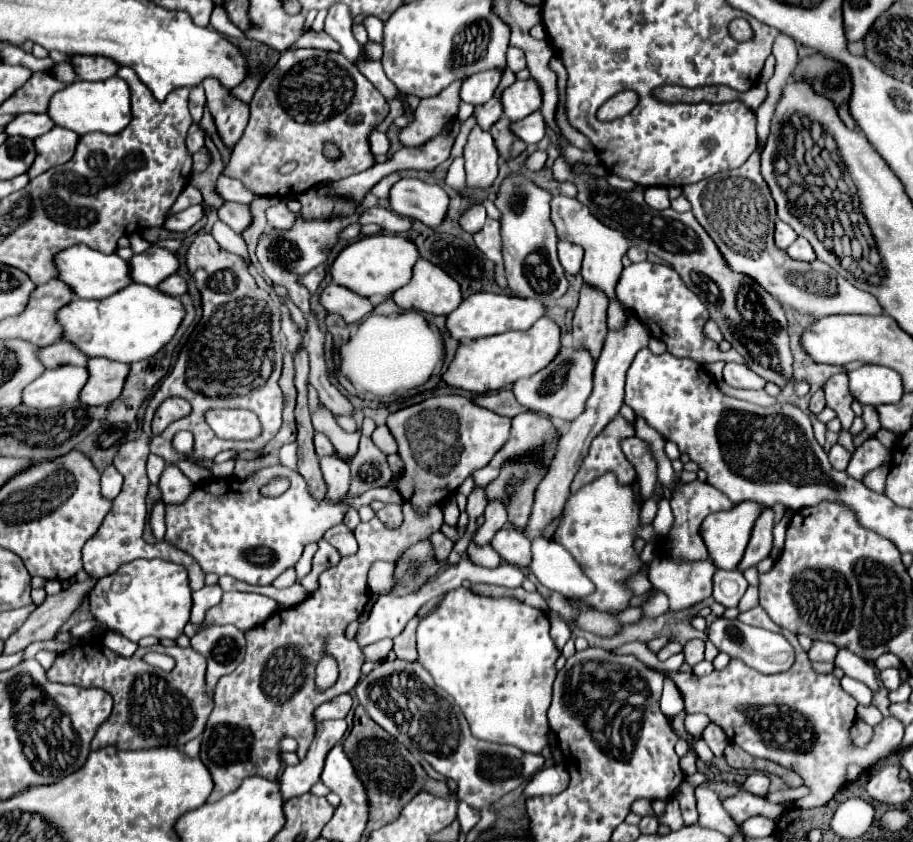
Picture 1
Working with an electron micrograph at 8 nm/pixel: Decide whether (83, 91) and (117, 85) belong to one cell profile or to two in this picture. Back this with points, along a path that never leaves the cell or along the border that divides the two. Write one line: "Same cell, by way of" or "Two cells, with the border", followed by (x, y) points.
Same cell, by way of (83, 93)

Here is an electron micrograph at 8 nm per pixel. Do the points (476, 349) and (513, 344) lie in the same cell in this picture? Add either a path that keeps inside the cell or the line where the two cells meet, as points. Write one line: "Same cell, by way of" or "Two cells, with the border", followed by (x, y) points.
Same cell, by way of (494, 348)

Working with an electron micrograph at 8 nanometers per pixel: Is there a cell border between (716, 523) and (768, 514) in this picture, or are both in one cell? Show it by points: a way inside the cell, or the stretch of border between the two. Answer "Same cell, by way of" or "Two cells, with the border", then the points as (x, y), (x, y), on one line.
Two cells, with the border (737, 569), (749, 543), (755, 520), (757, 520), (764, 507)

